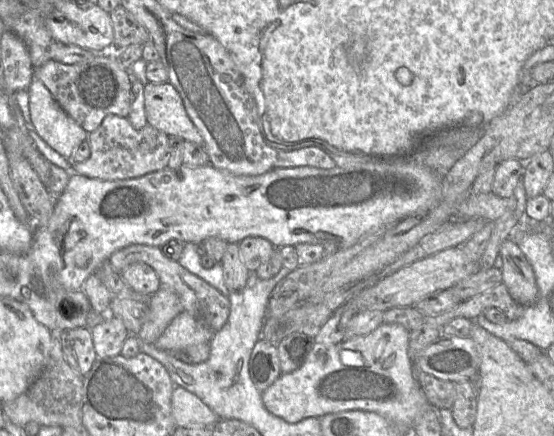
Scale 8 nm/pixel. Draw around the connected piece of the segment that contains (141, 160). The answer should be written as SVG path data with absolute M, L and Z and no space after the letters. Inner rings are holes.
M107 115L101 125L87 136L90 145L89 158L72 164L71 173L112 181L138 178L165 169L168 164L168 139L168 135L148 123L142 129L135 129L128 118Z

